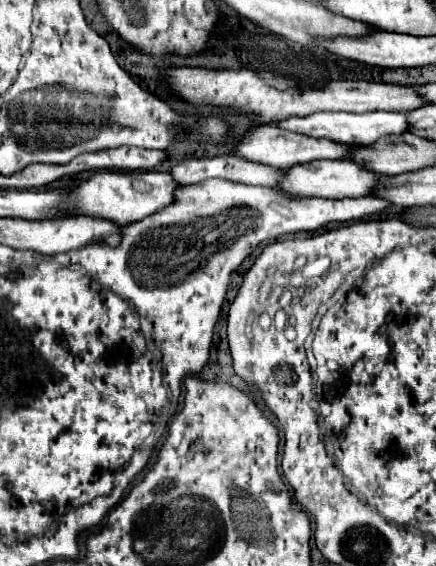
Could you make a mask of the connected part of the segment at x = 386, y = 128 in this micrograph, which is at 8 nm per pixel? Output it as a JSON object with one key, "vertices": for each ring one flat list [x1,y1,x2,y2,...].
{"vertices":[[316,112,304,118,292,116,288,120,280,122,280,128,288,128,292,132,300,132,314,138,328,138,336,142,348,142,348,144,366,144,378,142,378,138,384,136,398,136,408,132,408,118,404,112,366,112,366,114,350,114,350,112]]}

